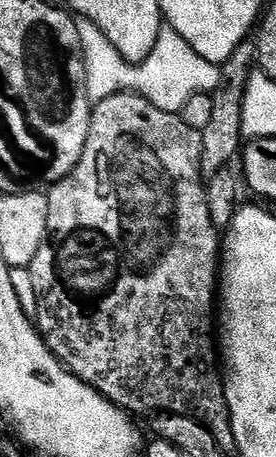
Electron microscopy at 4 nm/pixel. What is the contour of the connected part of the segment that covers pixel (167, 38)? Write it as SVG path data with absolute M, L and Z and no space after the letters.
M82 20L80 27L84 58L87 62L92 62L97 74L104 81L114 84L112 86L129 88L137 96L148 97L152 106L160 106L160 110L181 114L184 102L188 102L192 94L213 94L220 82L219 65L200 58L200 54L196 54L196 50L192 50L192 46L188 46L188 42L184 42L184 38L180 38L180 34L176 34L176 30L169 26L163 27L160 46L152 54L148 54L142 64L130 64L125 60L116 46L112 46L112 42L108 42L108 38L104 38L104 34L100 34L100 30L92 22Z

